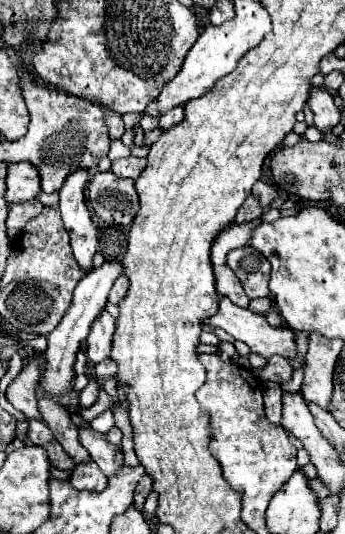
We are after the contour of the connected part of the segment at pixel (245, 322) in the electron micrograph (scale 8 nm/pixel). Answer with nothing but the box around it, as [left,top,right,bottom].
[205,297,297,359]

